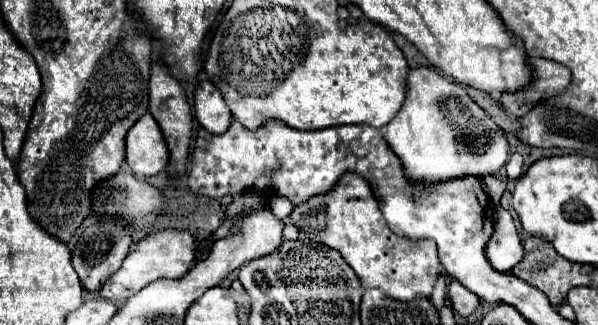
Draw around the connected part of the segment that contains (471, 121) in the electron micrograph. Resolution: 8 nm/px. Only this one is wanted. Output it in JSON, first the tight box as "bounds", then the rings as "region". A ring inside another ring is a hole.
{"bounds":[384,66,510,184],"region":[[[424,66],[410,68],[404,104],[384,128],[384,138],[402,160],[406,174],[420,184],[438,184],[464,174],[484,176],[500,170],[510,156],[504,132],[466,90]]]}

